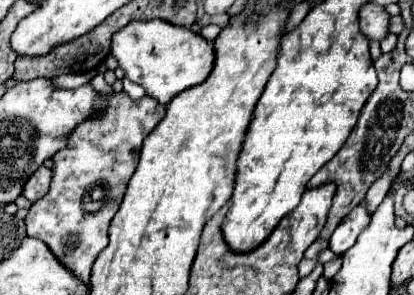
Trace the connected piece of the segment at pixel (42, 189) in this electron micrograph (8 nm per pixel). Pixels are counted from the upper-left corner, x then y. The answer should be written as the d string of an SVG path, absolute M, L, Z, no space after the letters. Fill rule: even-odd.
M40 166L40 168L32 174L32 178L26 182L22 194L24 194L30 202L40 200L44 194L48 194L50 178L52 178L52 172L50 172L46 166Z

